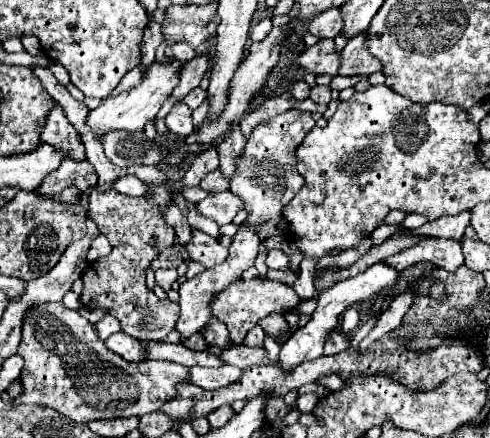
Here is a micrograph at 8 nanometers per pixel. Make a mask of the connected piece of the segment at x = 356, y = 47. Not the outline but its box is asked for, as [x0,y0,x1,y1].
[340,33,380,75]

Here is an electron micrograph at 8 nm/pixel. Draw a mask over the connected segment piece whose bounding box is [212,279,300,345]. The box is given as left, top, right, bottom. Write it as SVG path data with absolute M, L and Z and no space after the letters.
M252 279L252 281L236 281L234 285L230 285L224 293L220 293L216 297L216 301L212 303L212 311L214 311L214 317L222 319L230 331L230 339L234 345L240 345L244 335L256 325L256 321L264 319L266 315L270 313L290 313L298 307L300 303L300 297L296 295L296 291L278 281L278 279Z

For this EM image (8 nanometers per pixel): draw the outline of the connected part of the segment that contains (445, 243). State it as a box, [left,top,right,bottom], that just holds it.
[388,237,464,271]

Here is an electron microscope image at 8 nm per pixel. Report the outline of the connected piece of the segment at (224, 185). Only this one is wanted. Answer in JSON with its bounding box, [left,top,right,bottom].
[200,171,230,195]

